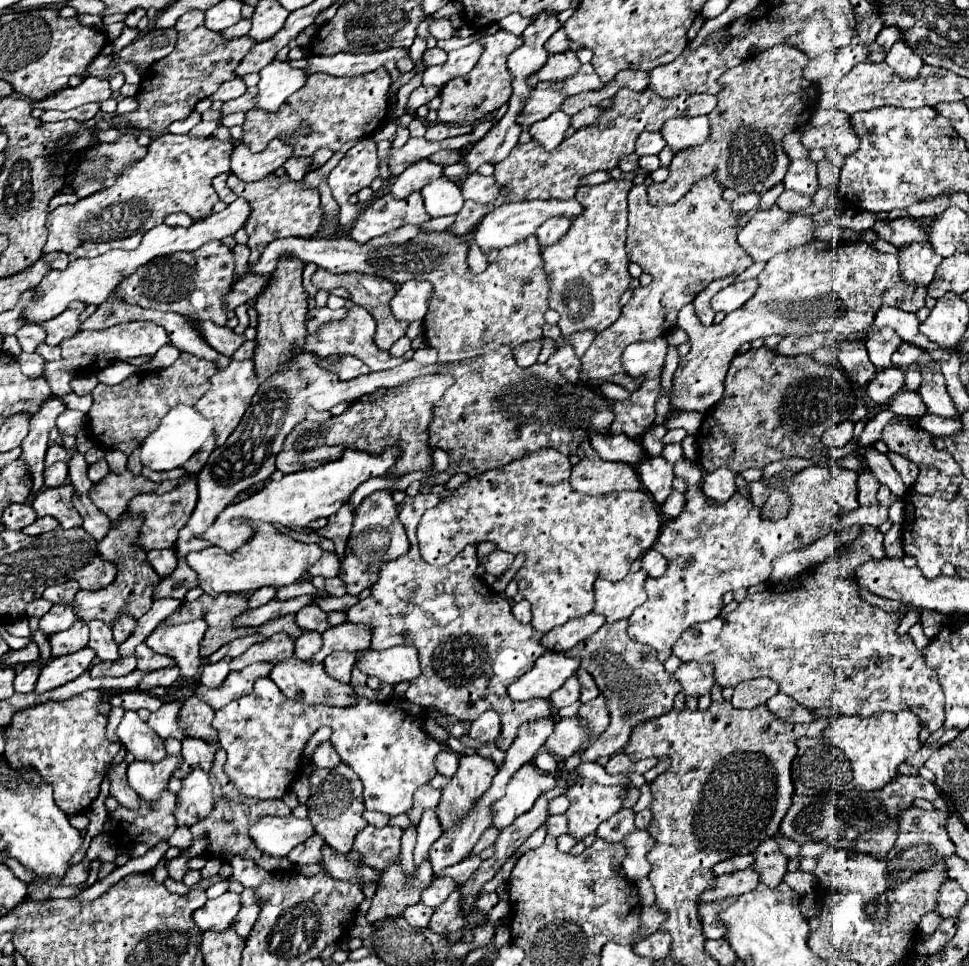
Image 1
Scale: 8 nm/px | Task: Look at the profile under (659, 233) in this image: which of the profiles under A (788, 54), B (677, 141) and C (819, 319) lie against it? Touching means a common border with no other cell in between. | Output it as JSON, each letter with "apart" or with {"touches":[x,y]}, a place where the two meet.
{"A":{"touches":[685,193]},"B":"apart","C":{"touches":[678,310]}}

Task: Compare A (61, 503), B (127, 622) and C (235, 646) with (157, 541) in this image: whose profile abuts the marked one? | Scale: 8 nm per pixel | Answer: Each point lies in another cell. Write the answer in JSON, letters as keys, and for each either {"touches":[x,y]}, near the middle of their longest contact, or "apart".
{"A":"apart","B":"apart","C":"apart"}

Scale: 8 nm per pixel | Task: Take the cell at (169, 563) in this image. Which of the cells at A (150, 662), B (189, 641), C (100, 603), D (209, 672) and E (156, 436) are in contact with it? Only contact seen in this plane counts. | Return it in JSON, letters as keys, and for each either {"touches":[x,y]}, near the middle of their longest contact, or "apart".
{"A":"apart","B":"apart","C":{"touches":[151,566]},"D":"apart","E":"apart"}

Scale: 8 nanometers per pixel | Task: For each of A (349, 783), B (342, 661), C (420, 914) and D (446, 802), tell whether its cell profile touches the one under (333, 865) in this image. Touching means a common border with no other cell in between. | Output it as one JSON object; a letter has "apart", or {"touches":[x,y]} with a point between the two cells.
{"A":{"touches":[333,848]},"B":"apart","C":"apart","D":"apart"}

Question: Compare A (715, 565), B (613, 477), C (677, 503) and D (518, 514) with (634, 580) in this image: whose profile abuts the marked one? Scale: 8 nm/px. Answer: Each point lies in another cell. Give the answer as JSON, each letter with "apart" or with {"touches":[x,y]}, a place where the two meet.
{"A":{"touches":[646,598]},"B":"apart","C":"apart","D":{"touches":[606,579]}}

